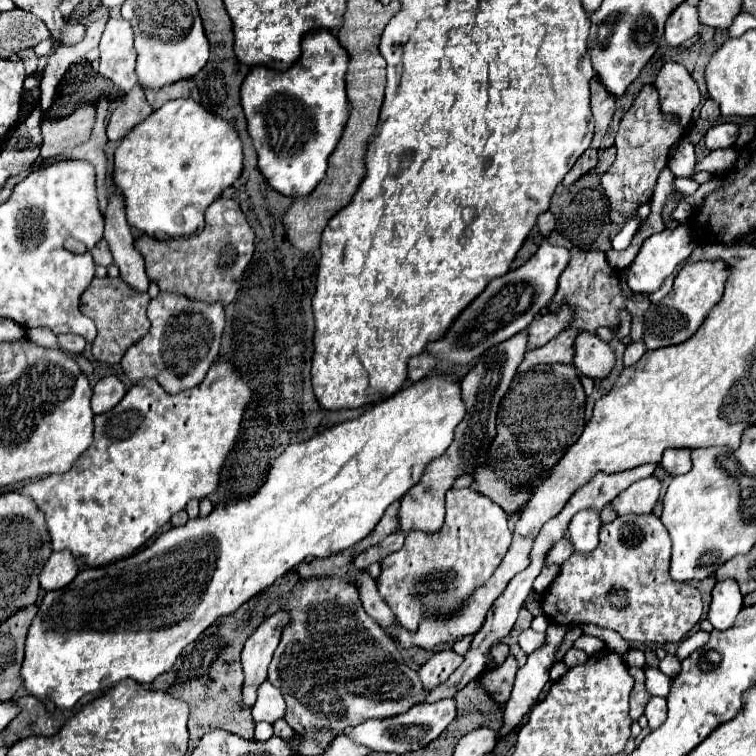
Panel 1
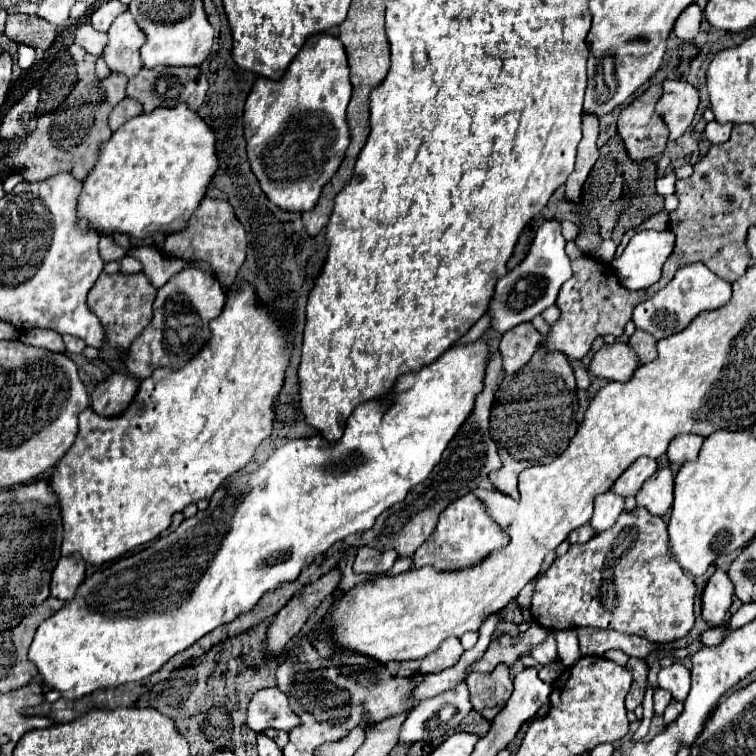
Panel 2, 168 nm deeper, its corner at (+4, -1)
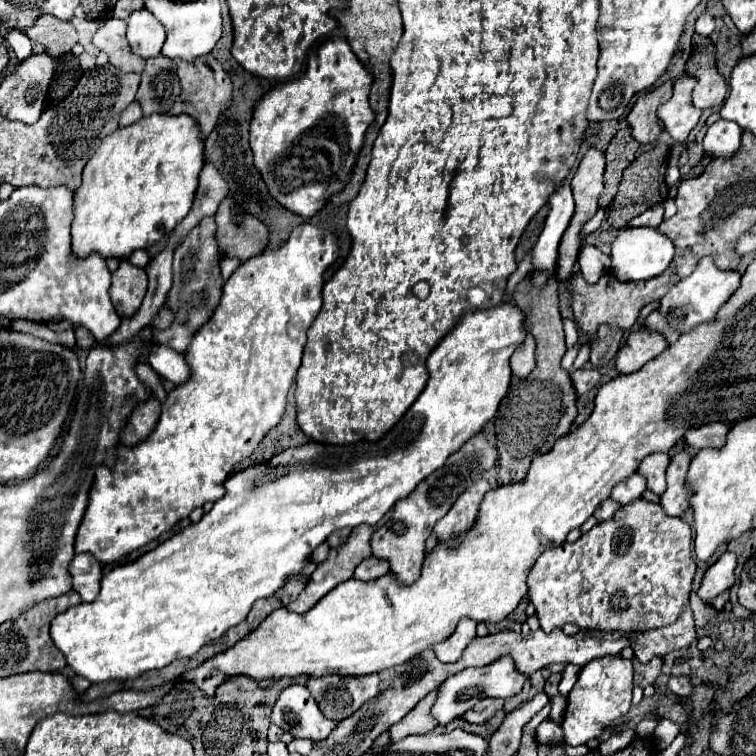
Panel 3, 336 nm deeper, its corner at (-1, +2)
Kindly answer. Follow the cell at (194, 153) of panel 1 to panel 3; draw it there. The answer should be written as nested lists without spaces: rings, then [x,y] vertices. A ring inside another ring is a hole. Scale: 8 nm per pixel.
[[[154,113],[140,121],[118,127],[92,155],[84,167],[82,185],[74,193],[74,221],[72,221],[72,251],[86,257],[98,251],[102,257],[126,259],[136,249],[154,245],[160,237],[168,235],[190,211],[204,167],[204,141],[200,127],[190,115],[162,115]]]

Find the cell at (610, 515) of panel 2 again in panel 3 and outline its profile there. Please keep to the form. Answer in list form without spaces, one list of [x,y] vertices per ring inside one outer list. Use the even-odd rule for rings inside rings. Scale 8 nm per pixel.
[[[634,473],[634,475],[630,475],[628,479],[624,479],[622,483],[618,483],[612,489],[610,499],[616,501],[622,507],[622,505],[628,505],[628,503],[640,499],[640,495],[644,493],[644,489],[646,489],[646,481],[638,473]]]

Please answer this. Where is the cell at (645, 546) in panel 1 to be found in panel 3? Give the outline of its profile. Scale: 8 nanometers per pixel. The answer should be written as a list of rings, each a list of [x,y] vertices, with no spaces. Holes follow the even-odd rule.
[[[636,499],[620,507],[612,519],[594,525],[576,543],[544,551],[532,567],[528,587],[540,625],[546,631],[576,623],[580,629],[598,631],[648,631],[672,625],[690,599],[696,563],[690,555],[692,527],[678,517],[668,517],[658,503]]]

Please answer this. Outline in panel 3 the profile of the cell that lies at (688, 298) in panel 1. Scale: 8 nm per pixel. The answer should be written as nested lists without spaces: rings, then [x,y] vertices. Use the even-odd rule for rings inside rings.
[[[702,257],[696,265],[696,269],[680,279],[676,283],[676,287],[672,287],[666,297],[660,299],[660,307],[656,309],[658,313],[662,313],[668,321],[668,325],[678,331],[678,333],[688,333],[692,331],[696,325],[706,323],[710,319],[716,317],[718,309],[730,299],[730,295],[740,287],[740,273],[738,271],[722,271],[716,267],[714,259],[710,257]]]

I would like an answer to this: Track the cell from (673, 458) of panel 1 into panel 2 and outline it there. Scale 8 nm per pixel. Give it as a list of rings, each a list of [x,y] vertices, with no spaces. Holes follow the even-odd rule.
[[[681,434],[681,436],[673,438],[673,442],[669,444],[669,450],[667,450],[671,464],[693,462],[699,456],[703,442],[705,442],[705,438],[701,438],[699,434]]]

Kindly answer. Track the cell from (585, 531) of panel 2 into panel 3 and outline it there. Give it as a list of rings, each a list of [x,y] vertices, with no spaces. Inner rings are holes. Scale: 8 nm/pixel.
[[[608,499],[596,509],[596,513],[594,513],[594,519],[598,521],[598,523],[602,523],[602,521],[606,521],[606,519],[610,519],[612,515],[614,515],[614,511],[616,511],[618,507],[614,507],[614,503],[610,503]]]

